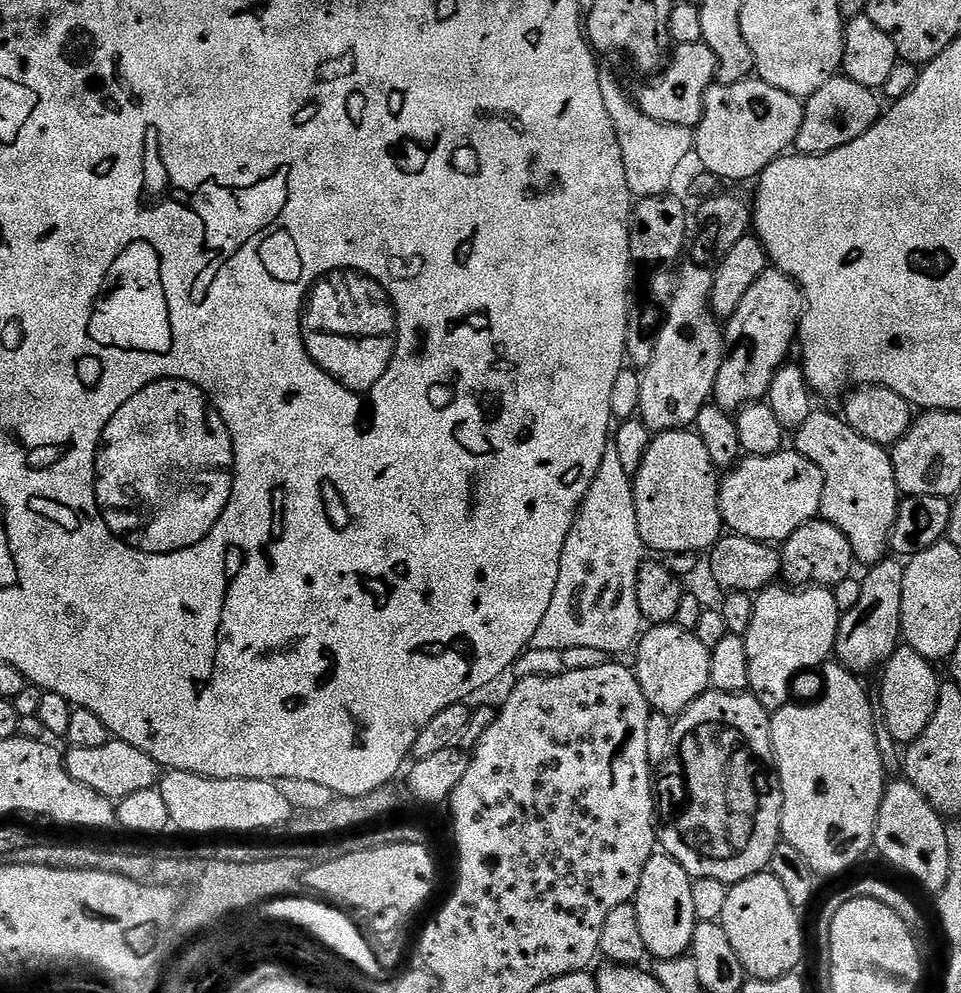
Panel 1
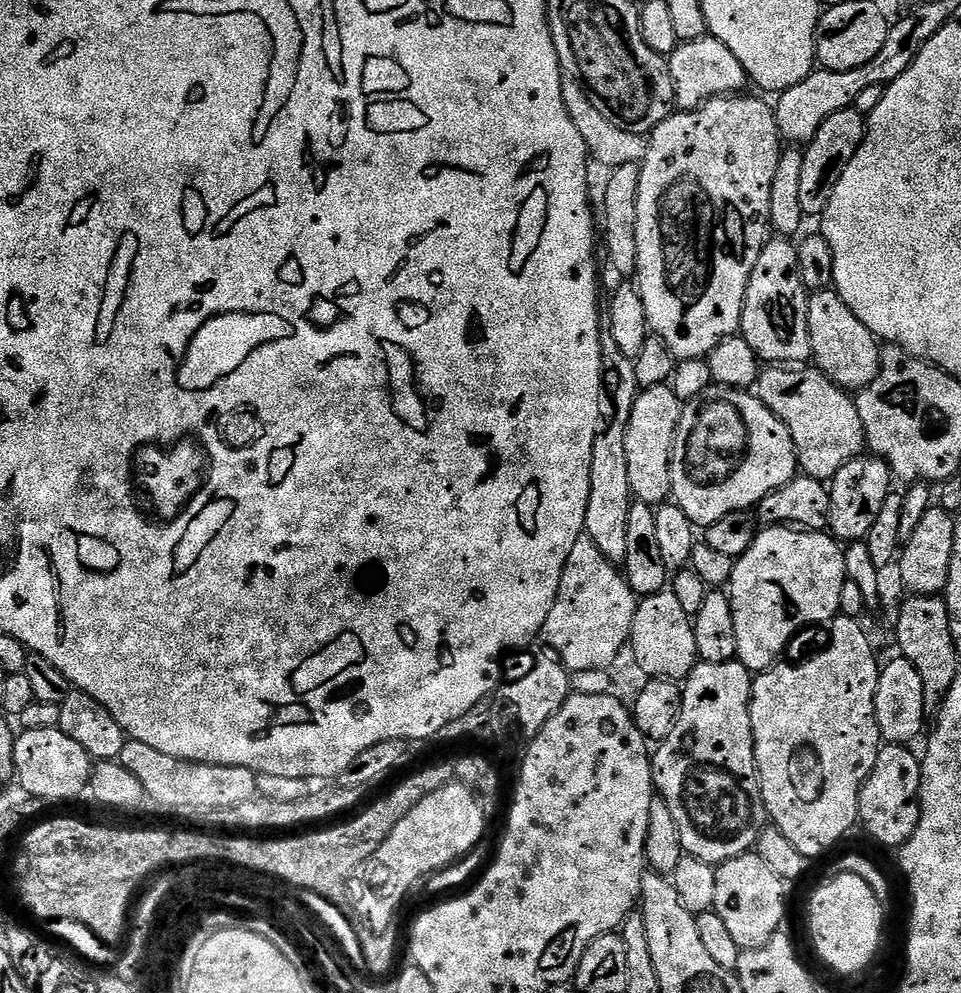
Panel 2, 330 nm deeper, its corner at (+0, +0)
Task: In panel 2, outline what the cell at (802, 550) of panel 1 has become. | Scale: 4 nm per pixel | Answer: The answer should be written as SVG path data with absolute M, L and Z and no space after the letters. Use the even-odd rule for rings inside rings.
M871 454L856 456L830 481L830 518L828 528L840 542L863 541L870 534L870 526L878 519L886 498L893 491L894 477L885 460Z

